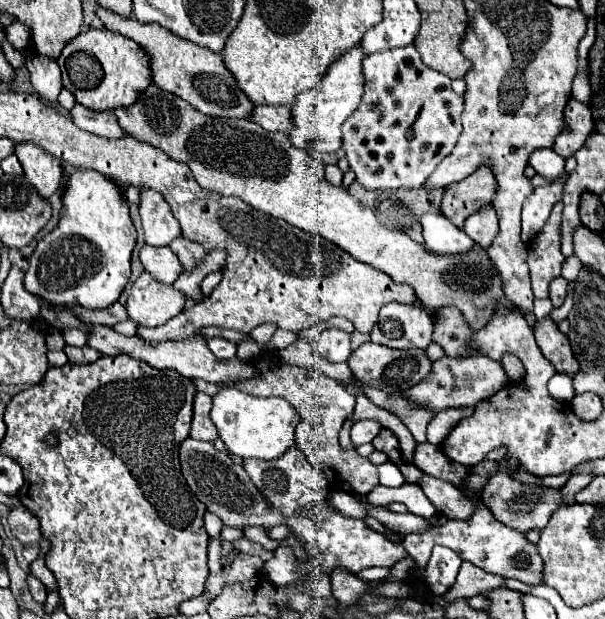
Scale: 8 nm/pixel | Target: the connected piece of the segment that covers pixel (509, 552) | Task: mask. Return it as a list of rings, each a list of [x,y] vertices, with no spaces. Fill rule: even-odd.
[[[477,507],[477,511],[469,519],[449,520],[441,527],[429,529],[427,533],[405,534],[397,543],[407,549],[407,553],[415,560],[419,569],[425,569],[434,545],[443,545],[453,549],[463,561],[469,561],[475,567],[481,567],[487,573],[519,579],[529,585],[541,583],[543,561],[537,553],[537,547],[529,543],[523,533],[509,529],[507,525],[497,521],[493,513],[489,513],[489,509],[485,507]]]

